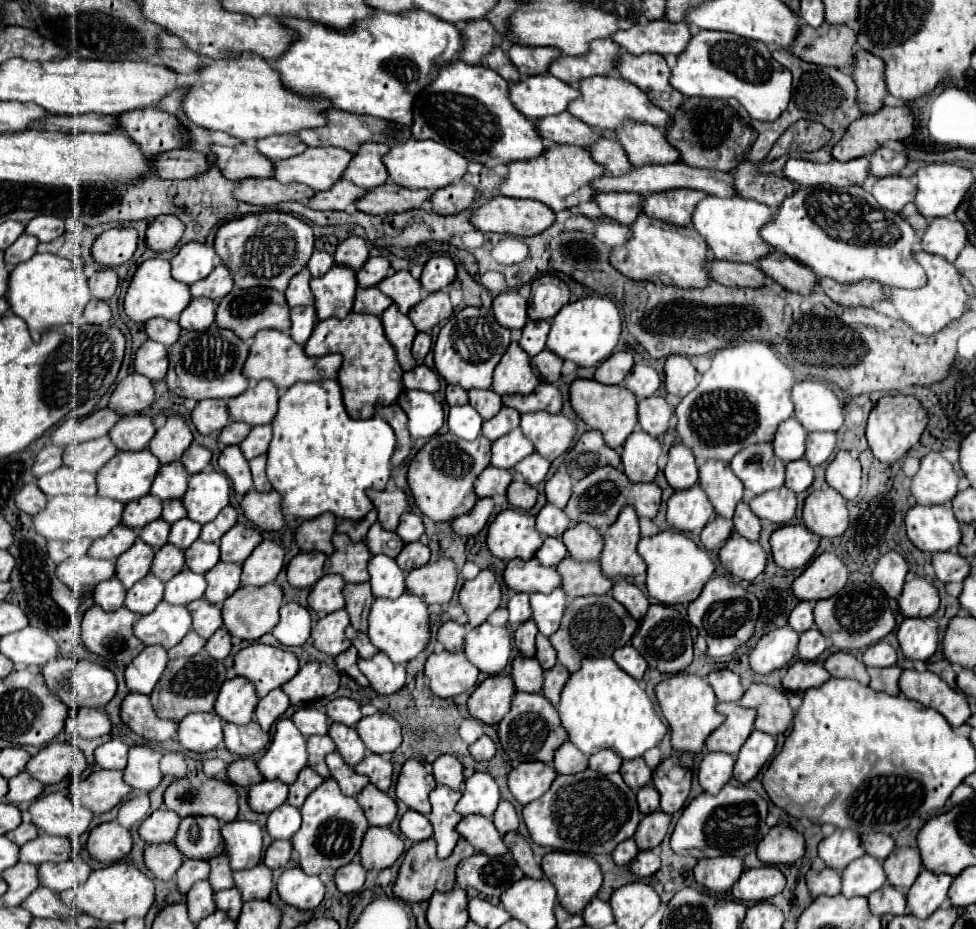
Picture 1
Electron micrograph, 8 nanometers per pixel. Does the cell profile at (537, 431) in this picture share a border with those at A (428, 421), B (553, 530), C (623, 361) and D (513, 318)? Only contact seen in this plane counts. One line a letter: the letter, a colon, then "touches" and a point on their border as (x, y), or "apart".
A: apart
B: apart
C: apart
D: apart

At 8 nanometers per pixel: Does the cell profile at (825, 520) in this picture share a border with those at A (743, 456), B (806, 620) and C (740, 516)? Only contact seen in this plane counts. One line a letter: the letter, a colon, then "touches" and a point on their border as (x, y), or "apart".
A: apart
B: apart
C: apart

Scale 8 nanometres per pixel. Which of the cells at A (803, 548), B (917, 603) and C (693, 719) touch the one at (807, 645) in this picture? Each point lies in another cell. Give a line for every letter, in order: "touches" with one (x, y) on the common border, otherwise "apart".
A: apart
B: apart
C: apart

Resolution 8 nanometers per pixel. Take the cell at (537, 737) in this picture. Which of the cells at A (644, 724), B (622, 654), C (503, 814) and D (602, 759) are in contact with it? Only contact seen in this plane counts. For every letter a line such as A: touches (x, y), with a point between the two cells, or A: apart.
A: touches (560, 722)
B: apart
C: apart
D: apart

